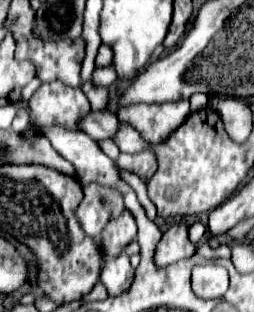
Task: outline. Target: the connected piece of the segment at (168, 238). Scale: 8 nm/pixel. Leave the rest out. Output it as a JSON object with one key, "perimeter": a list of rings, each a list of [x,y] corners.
{"perimeter":[[[178,223],[178,225],[172,225],[162,235],[158,249],[156,249],[156,255],[154,255],[154,261],[158,267],[164,267],[170,263],[188,259],[192,255],[196,255],[196,245],[188,237],[188,225]]]}

